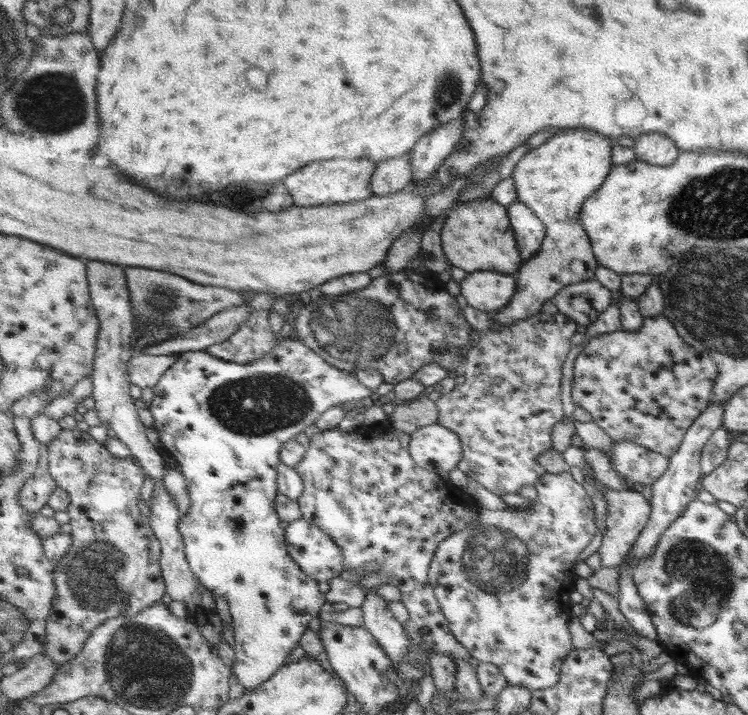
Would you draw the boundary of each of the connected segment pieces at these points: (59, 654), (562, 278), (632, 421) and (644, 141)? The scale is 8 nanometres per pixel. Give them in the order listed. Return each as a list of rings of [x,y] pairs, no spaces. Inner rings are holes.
[[[79,428],[71,430],[62,429],[61,434],[46,446],[46,455],[49,474],[55,478],[58,486],[67,490],[71,496],[71,503],[66,512],[70,516],[69,524],[71,525],[72,546],[70,553],[59,559],[54,566],[57,597],[55,597],[54,608],[51,609],[51,616],[47,621],[47,637],[45,637],[43,653],[44,656],[50,657],[53,662],[57,662],[57,666],[61,667],[63,663],[73,661],[83,651],[91,634],[105,621],[109,621],[113,617],[119,618],[119,616],[123,617],[123,619],[131,619],[133,616],[137,616],[141,610],[145,610],[155,602],[159,602],[165,596],[166,580],[162,574],[160,562],[162,558],[162,543],[154,533],[151,516],[145,516],[141,512],[141,508],[139,508],[139,502],[144,502],[143,496],[141,496],[141,488],[145,484],[145,478],[148,478],[147,471],[132,458],[121,458],[111,454],[104,444],[97,442],[88,431],[85,432]]]
[[[566,129],[557,131],[550,139],[528,151],[516,164],[511,176],[517,184],[518,200],[530,206],[542,219],[547,234],[539,252],[518,270],[518,289],[510,304],[493,313],[493,324],[499,330],[513,326],[513,322],[537,316],[542,312],[543,305],[552,301],[566,286],[596,278],[597,268],[601,264],[579,215],[583,203],[605,183],[611,173],[614,166],[613,145],[614,140],[595,130]],[[573,260],[580,260],[586,265],[585,274],[571,271]]]
[[[659,314],[657,318],[644,318],[644,320],[645,325],[643,325],[643,328],[639,332],[627,332],[627,330],[622,329],[619,332],[603,333],[585,341],[582,352],[576,357],[574,362],[574,380],[571,389],[572,399],[574,404],[587,410],[592,420],[601,426],[601,428],[605,429],[614,441],[631,439],[631,441],[641,443],[641,445],[651,451],[657,451],[659,454],[667,455],[671,458],[681,448],[683,439],[693,424],[694,418],[699,416],[707,408],[707,405],[710,404],[711,395],[714,394],[715,377],[719,376],[719,370],[715,366],[715,362],[711,360],[711,356],[695,350],[691,344],[685,342],[679,336],[677,328],[671,324],[671,320],[665,314]]]
[[[647,133],[636,137],[636,158],[653,166],[672,166],[682,154],[674,139],[663,133]]]

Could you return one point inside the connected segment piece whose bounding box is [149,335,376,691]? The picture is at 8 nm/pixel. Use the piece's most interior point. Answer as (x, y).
(225, 423)

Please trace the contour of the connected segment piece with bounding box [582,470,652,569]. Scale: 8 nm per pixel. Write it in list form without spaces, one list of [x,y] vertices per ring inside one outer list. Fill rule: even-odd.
[[[582,471],[585,480],[595,484],[603,492],[607,502],[606,534],[604,534],[602,545],[597,551],[601,557],[601,566],[615,569],[621,568],[624,560],[635,545],[639,534],[649,521],[652,505],[641,495],[641,492],[627,490],[626,488],[613,490],[611,487],[605,486],[605,484],[593,479],[587,471]]]

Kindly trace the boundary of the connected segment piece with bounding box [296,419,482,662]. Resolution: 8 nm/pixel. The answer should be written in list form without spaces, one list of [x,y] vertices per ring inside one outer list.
[[[385,420],[385,422],[378,422],[377,424],[371,424],[367,426],[361,423],[355,430],[344,432],[339,428],[315,433],[310,437],[309,448],[303,460],[296,466],[297,472],[302,476],[304,482],[304,491],[299,500],[300,510],[303,514],[303,519],[309,523],[314,523],[319,526],[322,532],[325,532],[338,544],[339,549],[344,552],[345,556],[344,570],[350,572],[361,571],[363,566],[376,562],[379,564],[380,570],[378,574],[386,575],[386,584],[395,586],[401,590],[403,594],[403,604],[409,610],[411,619],[404,624],[406,632],[410,635],[412,644],[419,646],[425,651],[434,651],[436,654],[453,658],[459,658],[459,660],[465,660],[473,662],[473,656],[471,652],[454,636],[451,631],[450,622],[447,620],[446,614],[442,611],[442,606],[434,592],[434,586],[430,583],[430,565],[434,560],[434,555],[439,549],[441,543],[446,541],[447,538],[453,534],[465,532],[470,526],[475,525],[480,520],[482,514],[481,508],[476,504],[475,500],[464,489],[454,486],[448,478],[444,478],[441,473],[427,470],[422,466],[419,466],[415,459],[412,458],[410,453],[411,434],[403,432],[403,430],[397,430],[392,426],[391,420]]]

